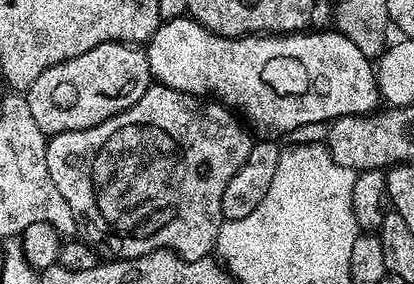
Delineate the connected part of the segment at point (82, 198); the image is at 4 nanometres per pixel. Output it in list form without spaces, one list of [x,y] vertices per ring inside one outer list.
[[[153,83],[147,88],[145,95],[141,95],[141,99],[137,99],[137,103],[133,103],[133,107],[129,107],[88,129],[54,134],[47,143],[45,163],[49,167],[49,175],[53,179],[57,191],[61,191],[65,203],[69,203],[69,207],[73,211],[76,226],[81,230],[81,233],[83,229],[82,236],[90,244],[103,251],[108,249],[111,252],[110,256],[115,259],[140,257],[158,249],[169,249],[185,258],[186,261],[199,261],[214,250],[219,229],[223,226],[221,195],[225,195],[225,186],[229,183],[229,179],[233,179],[233,175],[237,175],[237,171],[245,163],[245,159],[249,159],[253,137],[247,134],[246,128],[248,129],[248,126],[228,106],[214,99],[194,97],[191,93],[182,93],[168,85]]]

